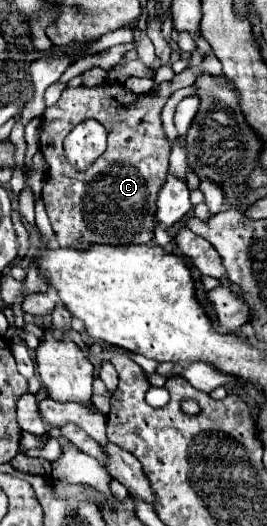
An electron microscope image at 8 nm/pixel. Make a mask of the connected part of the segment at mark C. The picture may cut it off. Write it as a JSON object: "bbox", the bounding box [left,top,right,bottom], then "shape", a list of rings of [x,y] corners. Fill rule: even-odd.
{"bbox":[41,52,221,248],"shape":[[[211,52],[209,58],[205,58],[199,66],[189,66],[179,76],[173,78],[173,82],[163,82],[159,90],[153,94],[133,94],[125,90],[117,82],[101,84],[95,88],[79,86],[79,88],[65,88],[59,102],[45,110],[43,114],[43,128],[41,128],[41,152],[49,164],[49,176],[47,184],[43,188],[43,202],[47,216],[51,220],[51,226],[55,230],[57,242],[61,248],[89,248],[91,244],[149,244],[153,240],[153,226],[155,226],[155,202],[159,188],[163,186],[163,180],[167,180],[169,170],[169,152],[171,146],[165,140],[163,124],[161,124],[161,108],[165,106],[167,98],[185,86],[193,86],[197,76],[209,72],[221,74],[221,64],[217,56]],[[93,118],[101,122],[109,130],[109,142],[103,156],[95,160],[95,166],[91,172],[79,172],[75,166],[71,166],[63,152],[63,140],[75,128],[75,124],[81,124],[83,120]]]}

